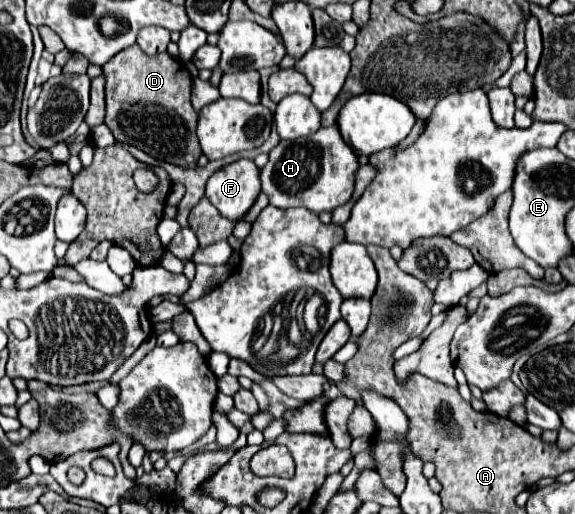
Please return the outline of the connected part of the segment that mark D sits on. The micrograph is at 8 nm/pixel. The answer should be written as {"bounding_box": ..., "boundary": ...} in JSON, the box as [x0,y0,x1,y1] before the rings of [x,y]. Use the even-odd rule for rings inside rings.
{"bounding_box":[102,45,202,169],"boundary":[[[132,45],[124,49],[122,53],[118,53],[116,57],[112,57],[112,61],[108,61],[108,65],[102,67],[104,79],[106,79],[106,121],[104,123],[108,125],[116,141],[134,145],[158,161],[166,161],[166,163],[188,169],[196,165],[202,151],[200,151],[198,137],[196,137],[198,113],[190,105],[192,81],[176,83],[176,73],[180,69],[182,65],[176,59],[172,59],[166,51],[156,57],[144,57],[138,45]]]}

